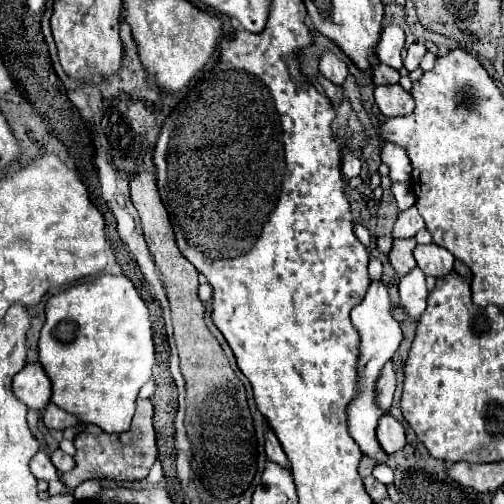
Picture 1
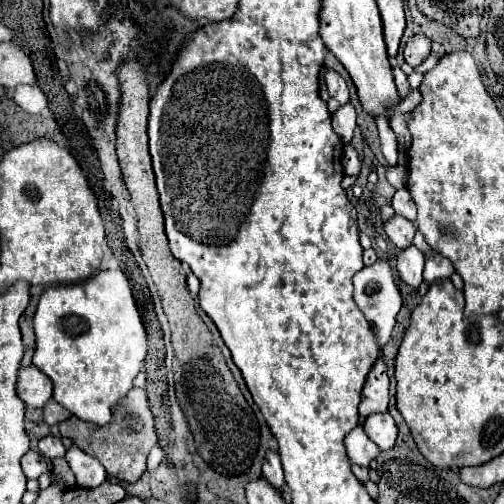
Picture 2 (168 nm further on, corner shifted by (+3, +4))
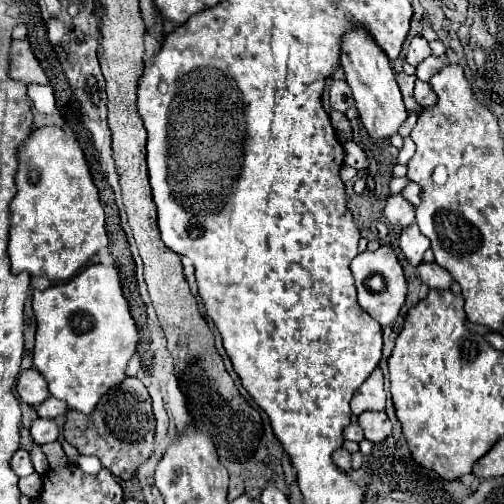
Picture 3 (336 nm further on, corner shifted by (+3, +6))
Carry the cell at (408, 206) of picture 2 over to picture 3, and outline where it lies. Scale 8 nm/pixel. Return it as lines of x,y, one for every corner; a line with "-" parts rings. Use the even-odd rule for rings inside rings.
409,182
409,184
403,188
401,196
403,196
411,206
419,206
419,202
421,202
421,188
419,188
417,184

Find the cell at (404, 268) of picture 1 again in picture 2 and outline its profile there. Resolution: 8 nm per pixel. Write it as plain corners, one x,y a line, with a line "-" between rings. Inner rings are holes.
395,214
385,222
385,234
397,248
407,248
407,244
413,244
415,236
415,224
409,222
407,218

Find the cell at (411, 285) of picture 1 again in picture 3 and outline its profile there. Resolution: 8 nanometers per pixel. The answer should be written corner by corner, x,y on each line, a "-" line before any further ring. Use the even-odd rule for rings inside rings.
413,224
409,228
405,228
401,232
401,240
399,240
399,246
401,246
401,252
403,256
407,258
407,262
411,266
419,266
421,260
423,260
423,254
425,250
429,248
429,240
419,232
419,228

